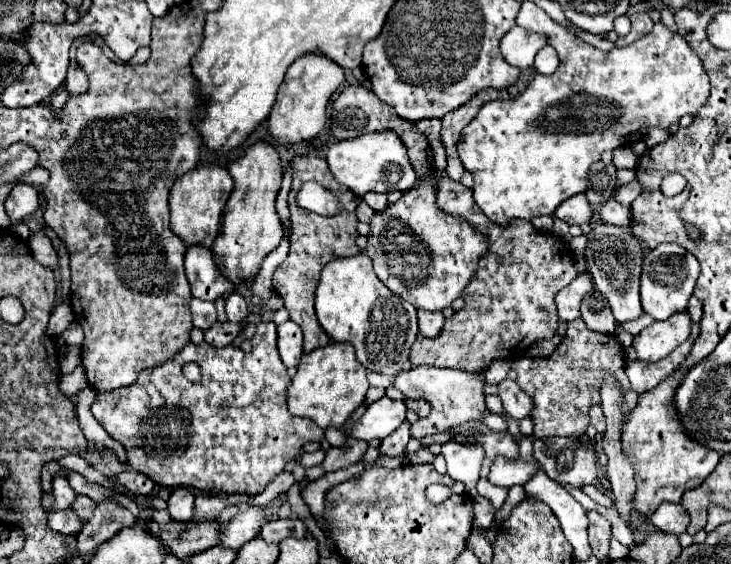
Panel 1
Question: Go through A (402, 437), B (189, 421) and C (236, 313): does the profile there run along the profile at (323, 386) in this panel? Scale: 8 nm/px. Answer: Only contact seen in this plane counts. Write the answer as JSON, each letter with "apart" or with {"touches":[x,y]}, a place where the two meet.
{"A":"apart","B":{"touches":[298,415]},"C":"apart"}

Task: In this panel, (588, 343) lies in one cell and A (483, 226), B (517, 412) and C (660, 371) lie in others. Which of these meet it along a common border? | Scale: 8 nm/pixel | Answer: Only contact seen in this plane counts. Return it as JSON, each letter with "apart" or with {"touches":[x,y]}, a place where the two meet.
{"A":{"touches":[519,358]},"B":{"touches":[528,394]},"C":{"touches":[626,375]}}

